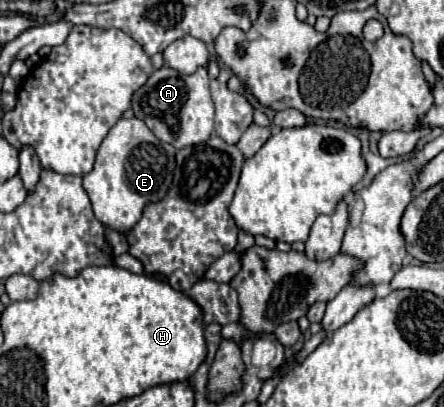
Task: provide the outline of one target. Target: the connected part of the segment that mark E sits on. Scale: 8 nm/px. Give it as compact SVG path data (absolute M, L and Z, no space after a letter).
M119 119L101 147L97 149L97 159L93 171L83 177L83 189L87 191L95 217L109 229L127 233L141 219L147 203L157 203L165 199L175 169L175 149L169 143L159 141L143 121Z

